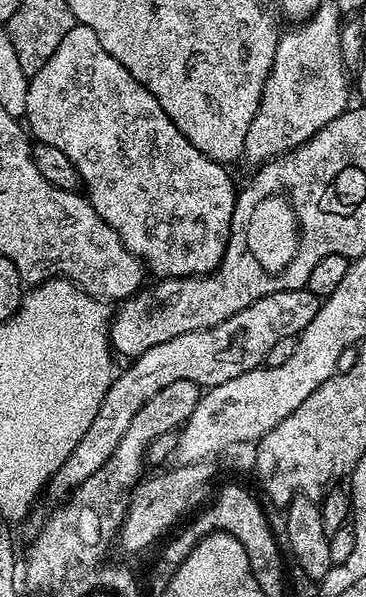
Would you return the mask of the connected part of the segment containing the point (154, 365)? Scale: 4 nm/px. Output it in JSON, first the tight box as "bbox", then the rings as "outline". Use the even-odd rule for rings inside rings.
{"bbox":[46,288,321,500],"outline":[[[307,288],[274,292],[270,296],[262,296],[258,300],[254,300],[254,304],[242,308],[242,312],[222,320],[222,324],[211,326],[205,330],[182,332],[182,336],[174,336],[174,340],[166,340],[166,344],[154,344],[154,348],[146,348],[146,352],[131,359],[127,363],[128,367],[125,370],[123,367],[117,373],[106,396],[102,396],[102,404],[98,404],[98,416],[94,416],[90,428],[86,428],[86,436],[82,436],[82,440],[76,445],[74,452],[70,452],[70,456],[62,464],[62,468],[58,468],[58,472],[49,480],[46,494],[52,498],[64,500],[86,480],[90,480],[90,476],[94,476],[94,472],[98,472],[98,468],[102,468],[106,460],[114,454],[114,448],[118,448],[118,440],[122,440],[122,436],[126,436],[126,428],[130,428],[130,420],[136,415],[138,408],[142,408],[142,404],[146,404],[146,400],[150,400],[158,392],[162,392],[162,388],[166,388],[166,384],[174,384],[174,380],[190,380],[195,386],[207,388],[226,384],[226,380],[234,380],[234,376],[242,376],[242,372],[261,369],[265,365],[270,348],[274,348],[274,344],[278,344],[278,340],[299,335],[300,331],[306,328],[306,324],[310,324],[310,320],[314,320],[320,304],[321,299],[309,292]]]}

